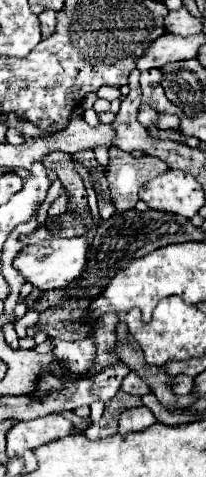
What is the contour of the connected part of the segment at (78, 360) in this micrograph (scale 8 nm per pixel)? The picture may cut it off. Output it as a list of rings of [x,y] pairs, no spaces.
[[[89,338],[79,342],[63,342],[63,340],[53,340],[53,342],[55,342],[53,354],[63,364],[67,364],[73,374],[87,374],[95,364],[97,348]]]

